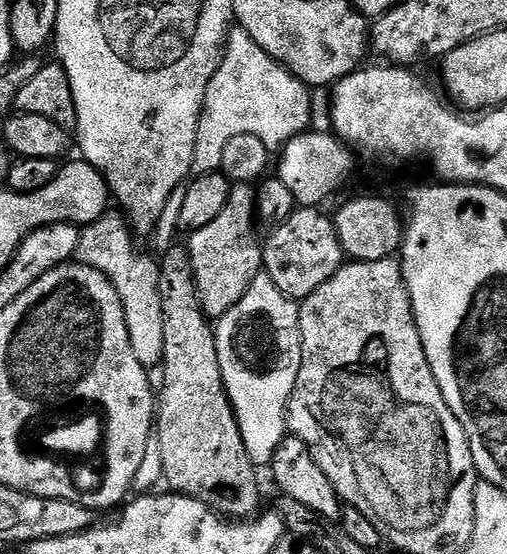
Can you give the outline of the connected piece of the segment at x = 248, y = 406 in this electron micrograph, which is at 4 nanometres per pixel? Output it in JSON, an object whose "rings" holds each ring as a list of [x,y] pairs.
{"rings":[[[261,272],[249,284],[249,292],[241,296],[241,300],[223,317],[218,319],[215,329],[217,340],[217,356],[221,364],[221,376],[227,389],[231,406],[237,416],[237,424],[241,428],[241,438],[245,440],[247,455],[256,467],[270,467],[273,456],[283,439],[288,437],[287,405],[291,399],[293,388],[297,384],[297,376],[303,363],[303,341],[299,327],[299,307],[292,299],[279,291],[277,284],[266,272]]]}

